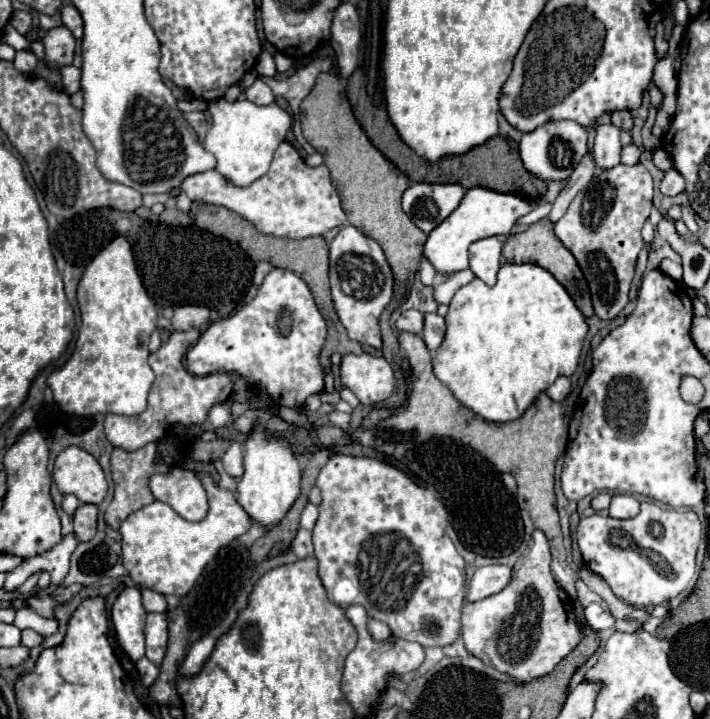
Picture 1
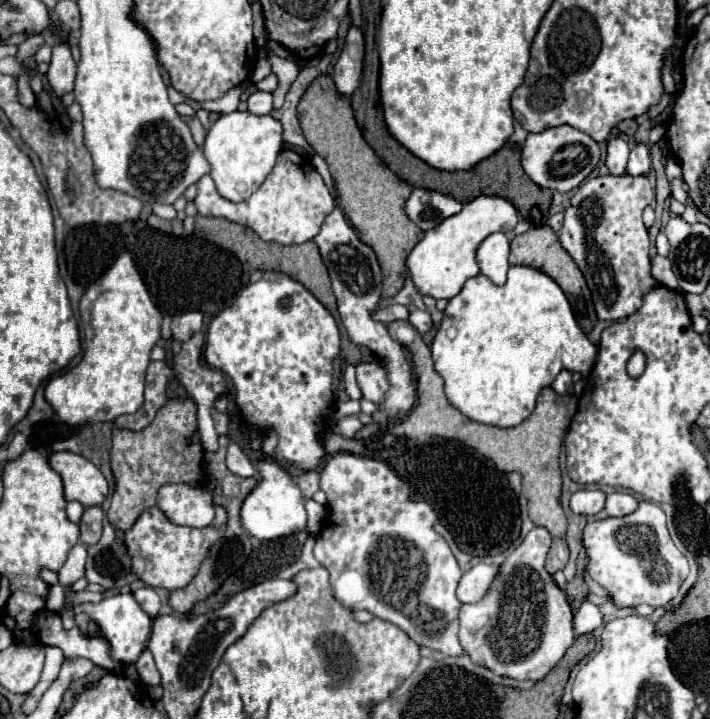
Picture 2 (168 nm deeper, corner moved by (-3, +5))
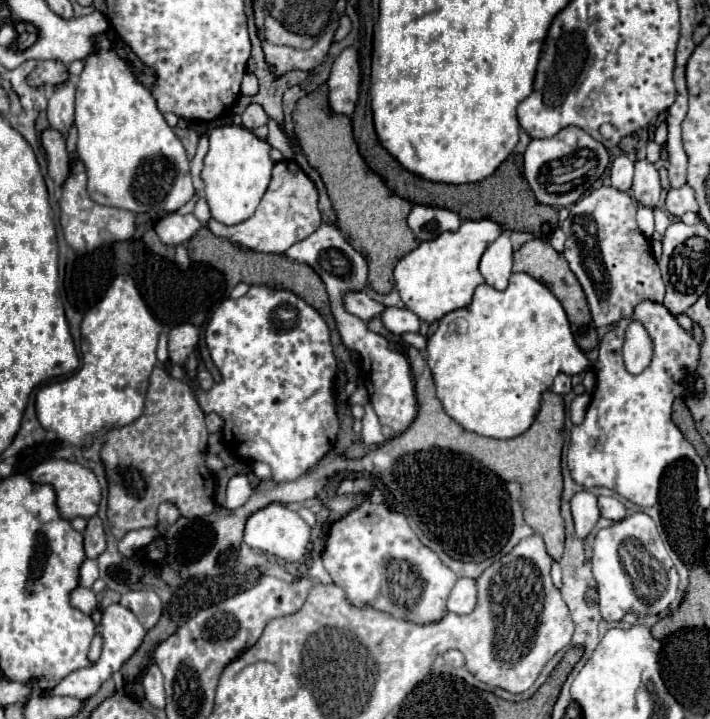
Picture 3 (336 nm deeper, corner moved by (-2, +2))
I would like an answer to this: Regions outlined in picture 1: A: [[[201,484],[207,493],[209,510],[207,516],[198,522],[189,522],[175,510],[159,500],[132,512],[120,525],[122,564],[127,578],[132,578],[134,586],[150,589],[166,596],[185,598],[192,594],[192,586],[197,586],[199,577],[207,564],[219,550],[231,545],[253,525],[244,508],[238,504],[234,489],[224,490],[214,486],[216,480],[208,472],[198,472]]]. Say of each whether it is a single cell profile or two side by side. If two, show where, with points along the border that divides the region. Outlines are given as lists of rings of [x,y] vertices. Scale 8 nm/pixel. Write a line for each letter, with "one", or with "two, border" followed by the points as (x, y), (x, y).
A: one

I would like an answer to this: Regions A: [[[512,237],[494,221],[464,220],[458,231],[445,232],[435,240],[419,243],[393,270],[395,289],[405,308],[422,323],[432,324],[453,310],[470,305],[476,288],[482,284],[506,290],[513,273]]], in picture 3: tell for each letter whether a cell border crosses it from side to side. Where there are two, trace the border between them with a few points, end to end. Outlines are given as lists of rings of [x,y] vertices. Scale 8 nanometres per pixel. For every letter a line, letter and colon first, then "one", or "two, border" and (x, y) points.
A: two, border (502, 230), (483, 251), (478, 263), (479, 272), (485, 282)

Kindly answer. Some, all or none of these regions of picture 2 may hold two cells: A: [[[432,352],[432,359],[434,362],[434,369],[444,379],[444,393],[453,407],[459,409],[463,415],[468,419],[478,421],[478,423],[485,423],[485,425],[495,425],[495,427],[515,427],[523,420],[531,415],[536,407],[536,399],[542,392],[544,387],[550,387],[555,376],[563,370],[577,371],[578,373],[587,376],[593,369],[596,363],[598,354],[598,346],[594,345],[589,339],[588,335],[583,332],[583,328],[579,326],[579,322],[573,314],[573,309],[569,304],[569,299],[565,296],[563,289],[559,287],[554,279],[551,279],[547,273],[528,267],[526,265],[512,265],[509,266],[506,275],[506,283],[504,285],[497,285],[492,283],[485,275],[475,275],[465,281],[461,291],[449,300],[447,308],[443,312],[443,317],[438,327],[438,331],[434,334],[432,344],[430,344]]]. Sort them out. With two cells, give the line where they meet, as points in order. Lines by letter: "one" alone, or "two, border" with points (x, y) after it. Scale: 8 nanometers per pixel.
A: one

